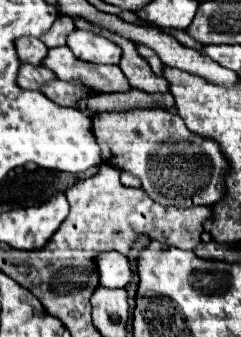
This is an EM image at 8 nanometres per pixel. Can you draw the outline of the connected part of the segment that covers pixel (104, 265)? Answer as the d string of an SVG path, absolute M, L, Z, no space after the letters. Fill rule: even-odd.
M103 252L95 261L101 286L115 289L125 288L131 280L129 260L119 252Z

